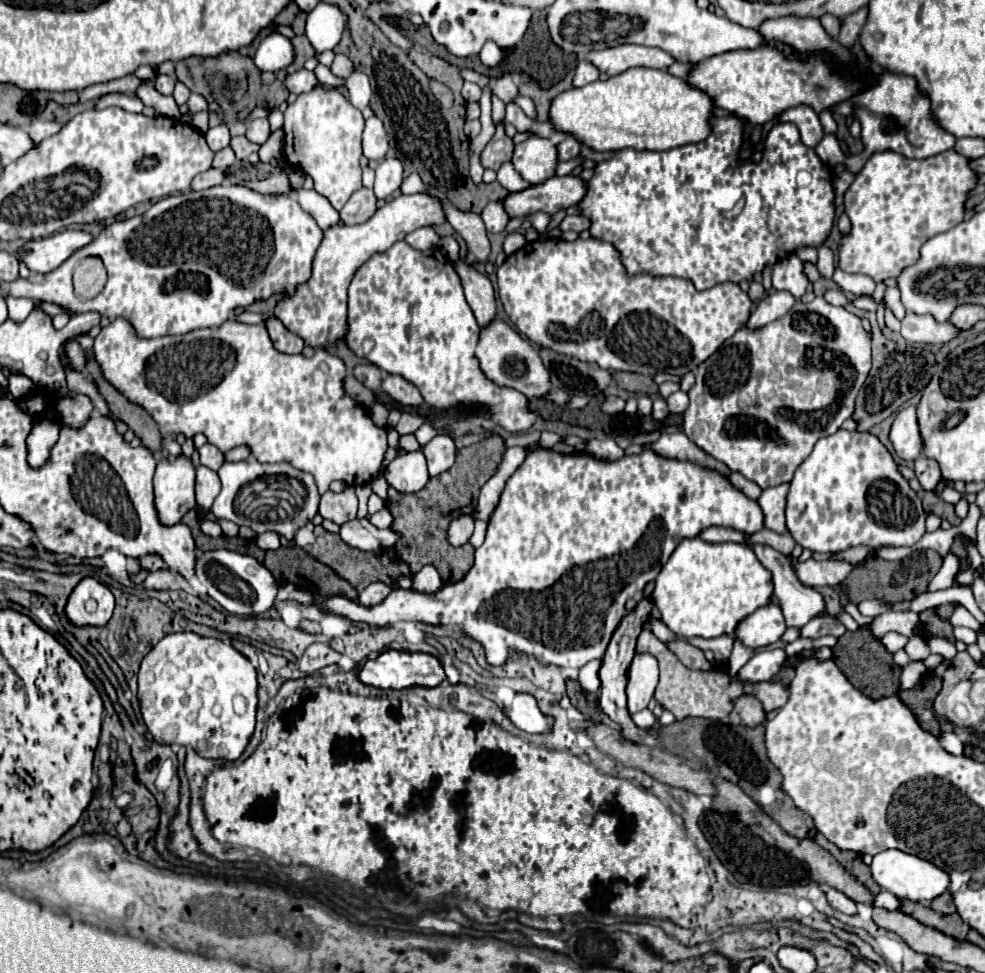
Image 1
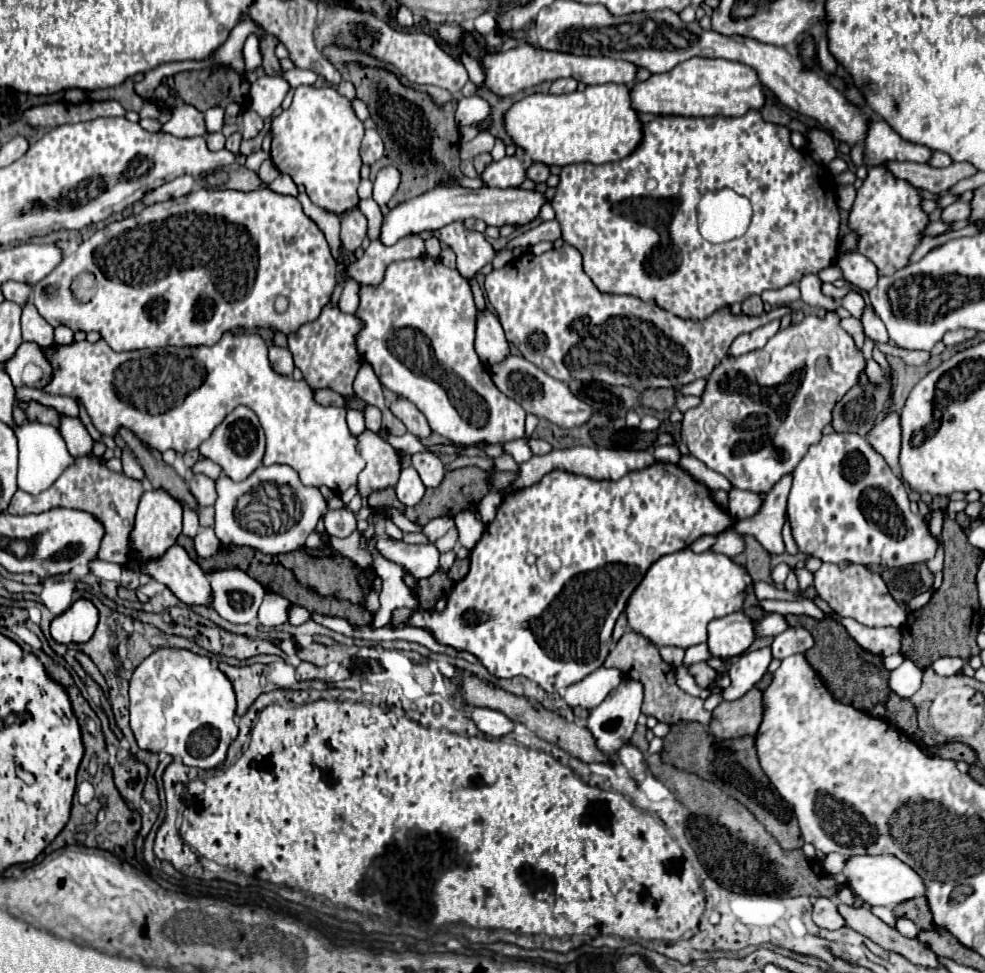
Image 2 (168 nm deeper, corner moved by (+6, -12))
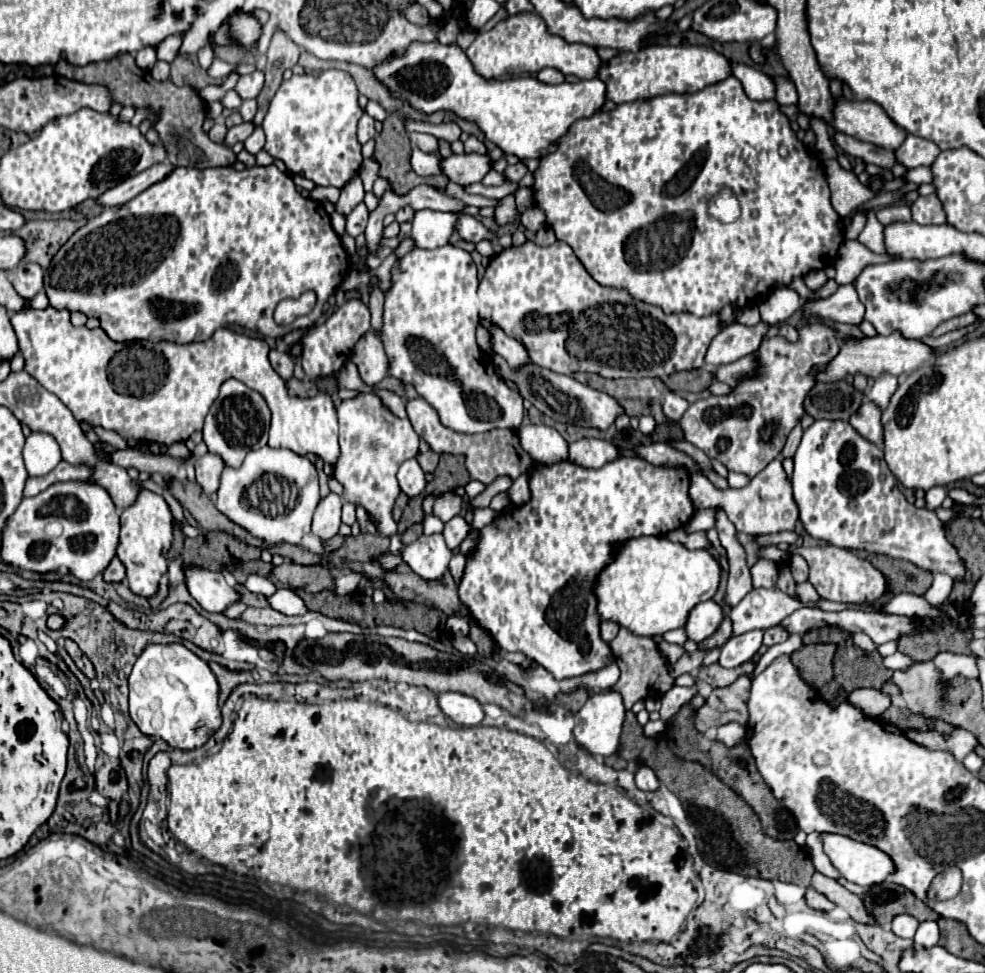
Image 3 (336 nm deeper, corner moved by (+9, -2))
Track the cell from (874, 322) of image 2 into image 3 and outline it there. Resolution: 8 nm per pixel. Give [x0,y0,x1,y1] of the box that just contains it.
[804,284,864,326]

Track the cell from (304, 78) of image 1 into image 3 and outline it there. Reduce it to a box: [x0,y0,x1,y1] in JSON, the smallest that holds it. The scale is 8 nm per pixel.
[236,70,264,100]

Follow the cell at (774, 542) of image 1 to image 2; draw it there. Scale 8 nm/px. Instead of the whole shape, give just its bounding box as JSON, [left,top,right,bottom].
[709,532,745,556]

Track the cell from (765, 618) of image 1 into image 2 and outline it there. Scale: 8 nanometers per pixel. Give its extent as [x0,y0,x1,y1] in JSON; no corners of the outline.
[707,612,755,656]

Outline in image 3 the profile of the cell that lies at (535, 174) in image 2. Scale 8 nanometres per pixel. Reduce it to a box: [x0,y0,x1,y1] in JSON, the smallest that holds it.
[506,162,528,182]

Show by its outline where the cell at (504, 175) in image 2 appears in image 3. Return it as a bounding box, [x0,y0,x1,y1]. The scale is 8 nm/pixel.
[442,154,494,186]

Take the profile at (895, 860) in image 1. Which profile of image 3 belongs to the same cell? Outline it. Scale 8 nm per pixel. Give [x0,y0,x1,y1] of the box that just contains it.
[822,834,896,888]

